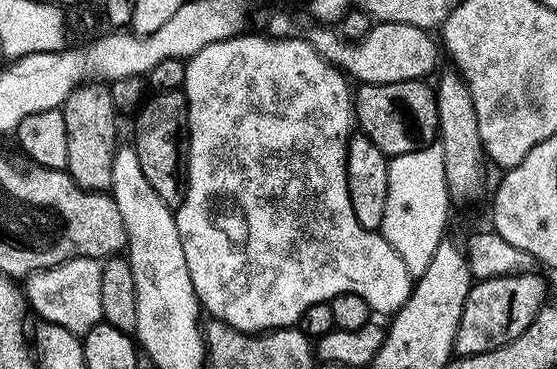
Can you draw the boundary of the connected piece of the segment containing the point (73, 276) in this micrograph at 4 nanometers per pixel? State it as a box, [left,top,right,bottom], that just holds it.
[22,259,104,337]

